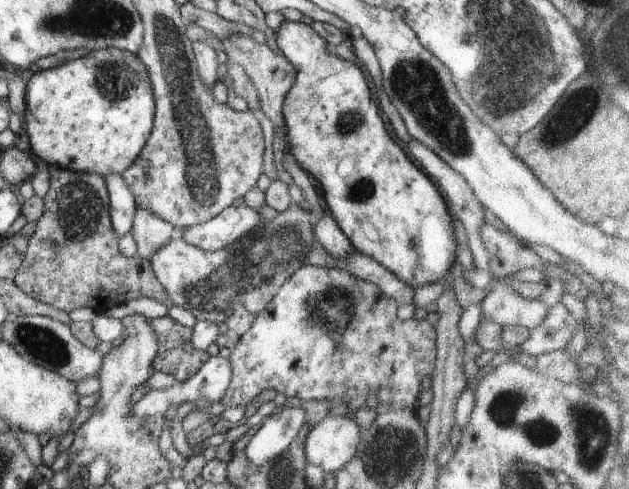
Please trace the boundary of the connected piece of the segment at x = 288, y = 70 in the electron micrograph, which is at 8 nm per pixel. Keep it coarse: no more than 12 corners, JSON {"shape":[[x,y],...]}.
{"shape":[[222,40],[228,60],[241,64],[259,105],[285,130],[283,106],[295,68],[267,44]]}

